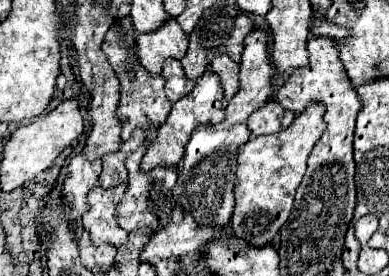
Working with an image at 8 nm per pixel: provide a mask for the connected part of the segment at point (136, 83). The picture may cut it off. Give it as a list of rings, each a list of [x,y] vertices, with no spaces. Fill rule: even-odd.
[[[123,16],[115,22],[115,28],[111,28],[103,40],[101,50],[105,52],[111,68],[115,70],[121,86],[119,86],[119,106],[115,116],[121,120],[121,140],[129,140],[133,128],[157,128],[167,120],[167,114],[171,110],[171,102],[165,96],[165,80],[163,76],[149,74],[139,60],[135,58],[135,28],[131,24],[129,16]]]

